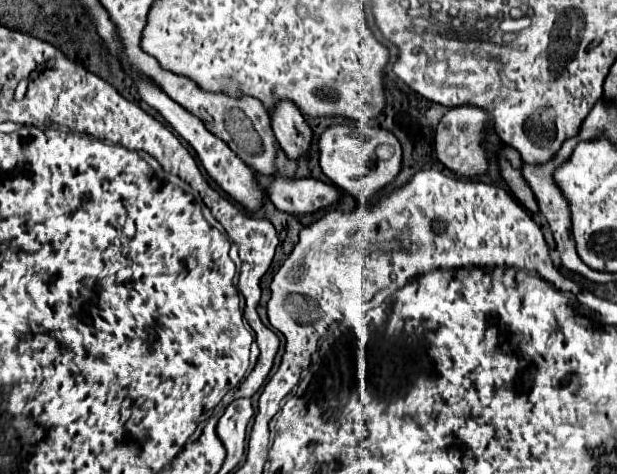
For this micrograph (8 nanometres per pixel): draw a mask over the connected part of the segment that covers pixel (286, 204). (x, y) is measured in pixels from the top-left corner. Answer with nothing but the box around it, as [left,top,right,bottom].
[268,175,340,217]

